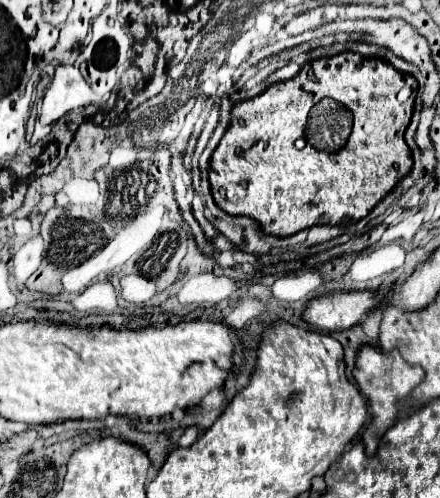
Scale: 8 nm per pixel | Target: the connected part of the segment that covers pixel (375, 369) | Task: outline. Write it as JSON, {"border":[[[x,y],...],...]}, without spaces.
{"border":[[[363,346],[361,352],[357,354],[353,376],[359,384],[361,394],[369,400],[371,408],[371,424],[365,428],[361,440],[365,444],[365,454],[373,456],[375,448],[379,444],[379,438],[395,424],[397,410],[399,410],[399,400],[403,400],[421,380],[423,380],[423,368],[421,366],[409,366],[399,352],[389,352],[383,354],[379,348],[373,346]]]}

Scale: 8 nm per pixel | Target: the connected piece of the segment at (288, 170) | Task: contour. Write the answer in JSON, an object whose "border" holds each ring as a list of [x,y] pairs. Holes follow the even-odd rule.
{"border":[[[341,52],[333,58],[321,58],[303,66],[303,70],[285,82],[269,86],[263,94],[243,100],[233,106],[233,120],[221,138],[217,150],[211,158],[211,192],[221,210],[231,216],[249,216],[257,220],[263,232],[271,236],[293,236],[299,230],[311,228],[315,224],[351,224],[365,218],[395,186],[401,178],[411,172],[413,156],[405,144],[405,130],[411,122],[415,104],[417,80],[411,74],[395,70],[383,58],[367,58],[357,52]],[[403,86],[411,86],[413,96],[399,100],[397,94]],[[319,98],[333,98],[345,104],[353,112],[353,132],[347,144],[333,154],[319,152],[315,148],[297,150],[293,142],[297,136],[305,134],[309,108],[313,108]]]}

